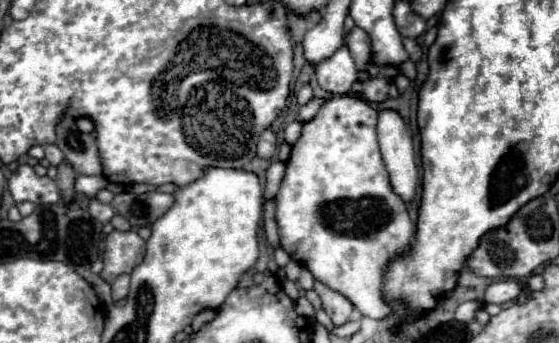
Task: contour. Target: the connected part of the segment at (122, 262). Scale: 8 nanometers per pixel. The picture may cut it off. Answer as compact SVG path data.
M112 232L106 238L104 270L100 276L112 284L120 274L130 274L144 256L144 240L134 232Z

